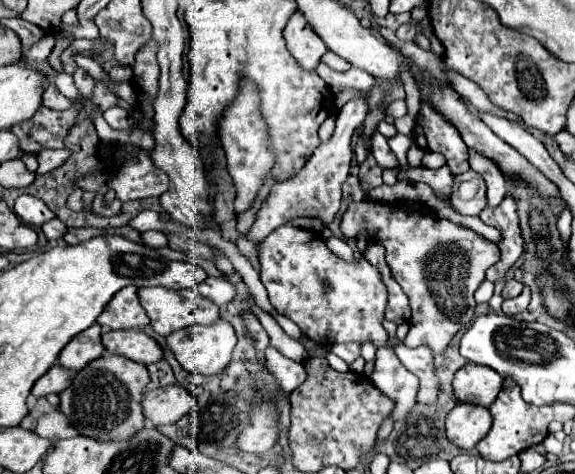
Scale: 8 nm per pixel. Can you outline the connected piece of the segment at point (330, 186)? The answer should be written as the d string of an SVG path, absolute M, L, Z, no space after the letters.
M361 91L359 97L347 101L337 115L337 127L333 137L327 143L321 143L313 155L307 159L305 167L293 175L289 181L283 183L275 183L271 187L269 197L265 199L265 203L261 205L261 209L257 211L257 219L251 225L251 229L245 233L245 237L255 245L255 249L259 251L259 245L263 243L263 239L275 229L281 227L285 223L289 223L295 217L319 217L325 223L331 223L333 217L339 211L341 205L341 185L347 179L349 167L351 167L351 159L353 159L353 149L351 149L351 139L357 127L361 127L367 111L369 111L369 93Z

